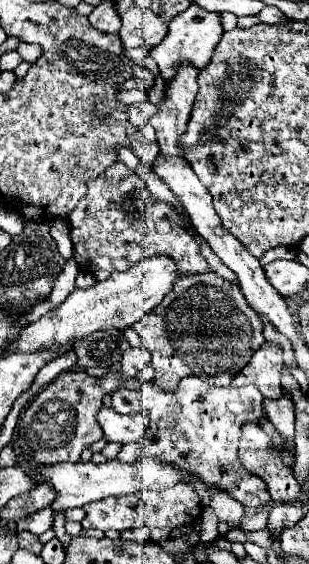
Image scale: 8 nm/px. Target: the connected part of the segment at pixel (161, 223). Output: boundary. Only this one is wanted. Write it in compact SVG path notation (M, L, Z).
M122 162L112 164L96 180L88 182L86 196L68 216L74 246L72 258L82 270L96 274L98 280L106 280L114 270L128 270L148 256L166 254L186 276L210 272L206 260L200 256L198 240L184 230L184 218L168 202L150 200L150 196L144 180Z

